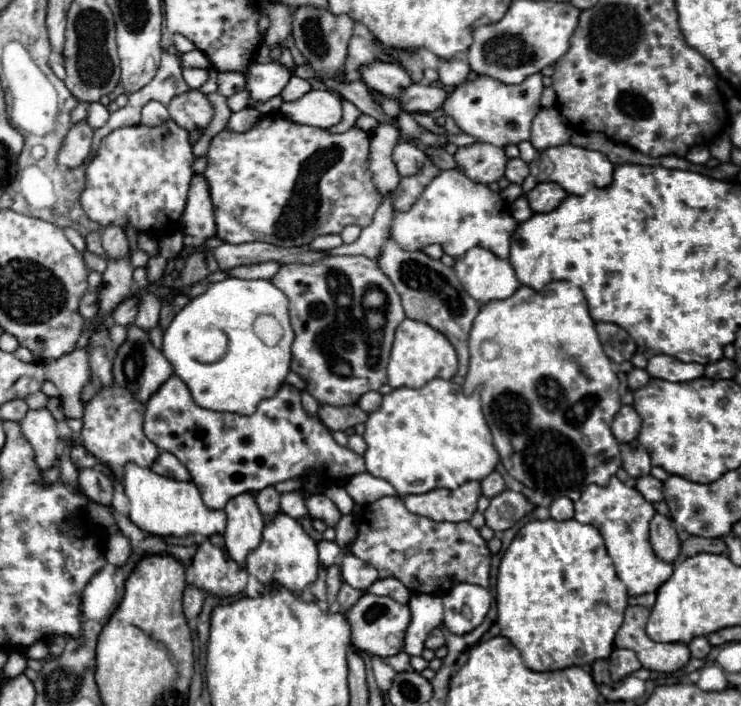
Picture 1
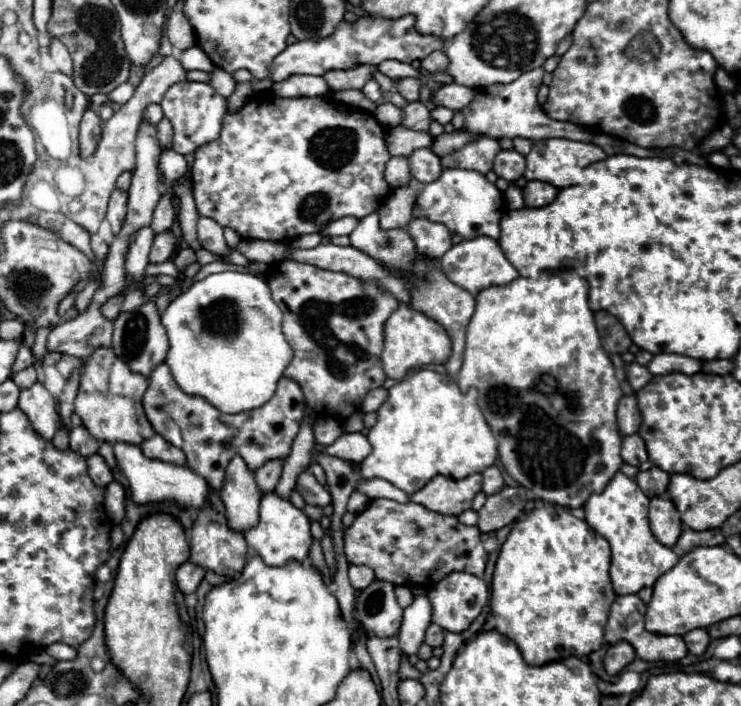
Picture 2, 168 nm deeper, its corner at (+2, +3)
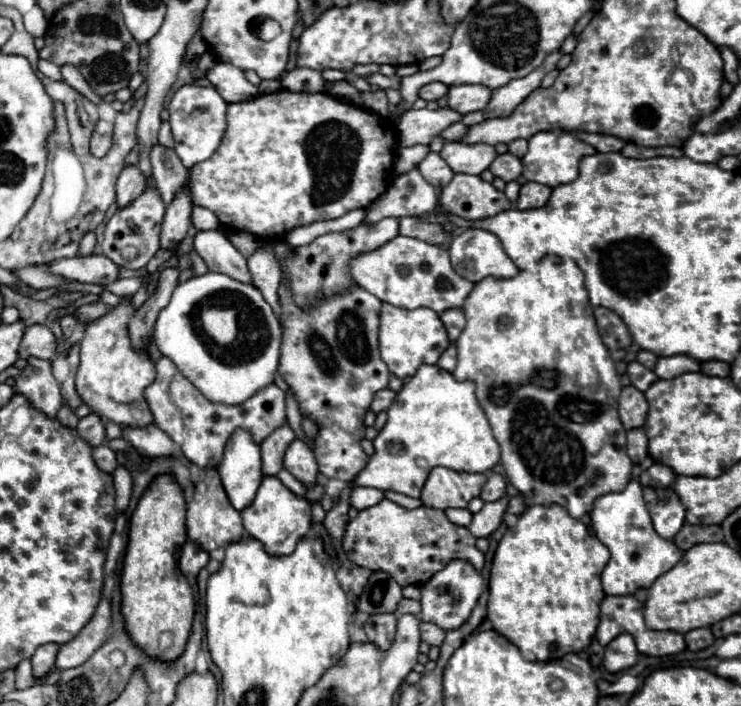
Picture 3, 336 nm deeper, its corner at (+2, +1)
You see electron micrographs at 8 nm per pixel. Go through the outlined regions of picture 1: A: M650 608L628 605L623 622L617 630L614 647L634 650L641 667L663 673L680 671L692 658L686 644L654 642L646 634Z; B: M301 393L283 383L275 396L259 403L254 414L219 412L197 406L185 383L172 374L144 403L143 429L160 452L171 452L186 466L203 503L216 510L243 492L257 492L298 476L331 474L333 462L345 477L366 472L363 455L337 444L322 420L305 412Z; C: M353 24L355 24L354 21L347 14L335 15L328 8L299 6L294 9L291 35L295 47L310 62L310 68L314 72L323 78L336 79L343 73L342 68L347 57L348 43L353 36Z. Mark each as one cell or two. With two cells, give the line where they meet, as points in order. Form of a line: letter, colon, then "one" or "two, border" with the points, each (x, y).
A: one
B: one
C: one

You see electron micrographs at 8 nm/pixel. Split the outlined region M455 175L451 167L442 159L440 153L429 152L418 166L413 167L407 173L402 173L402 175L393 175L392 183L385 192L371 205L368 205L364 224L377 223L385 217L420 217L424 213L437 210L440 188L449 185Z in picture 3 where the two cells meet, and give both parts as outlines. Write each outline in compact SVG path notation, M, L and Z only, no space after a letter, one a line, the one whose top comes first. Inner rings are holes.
M429 152L425 159L418 164L419 172L427 183L433 185L434 188L446 187L456 175L446 161L442 159L440 153Z
M418 166L413 167L407 173L402 173L402 175L393 175L392 183L390 183L385 192L376 201L373 201L371 205L368 205L364 224L377 223L377 221L385 217L420 217L424 213L435 211L439 204L438 194L439 190L427 183L427 180L421 176Z

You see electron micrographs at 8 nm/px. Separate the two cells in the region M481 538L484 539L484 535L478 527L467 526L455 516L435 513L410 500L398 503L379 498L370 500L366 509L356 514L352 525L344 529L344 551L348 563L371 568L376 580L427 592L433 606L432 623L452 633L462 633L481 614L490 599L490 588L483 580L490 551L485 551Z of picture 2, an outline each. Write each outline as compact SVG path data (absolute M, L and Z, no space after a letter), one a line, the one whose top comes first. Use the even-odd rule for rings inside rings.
M372 499L366 509L356 514L352 525L344 529L344 551L347 562L352 565L366 565L375 572L376 580L393 583L396 586L431 590L441 579L454 572L467 572L483 578L489 549L483 547L484 535L476 526L467 526L451 515L435 513L410 500L408 503L398 503L391 499Z
M454 572L441 579L427 592L433 606L432 623L452 633L462 633L468 629L489 602L490 588L485 582L483 578L467 572Z

